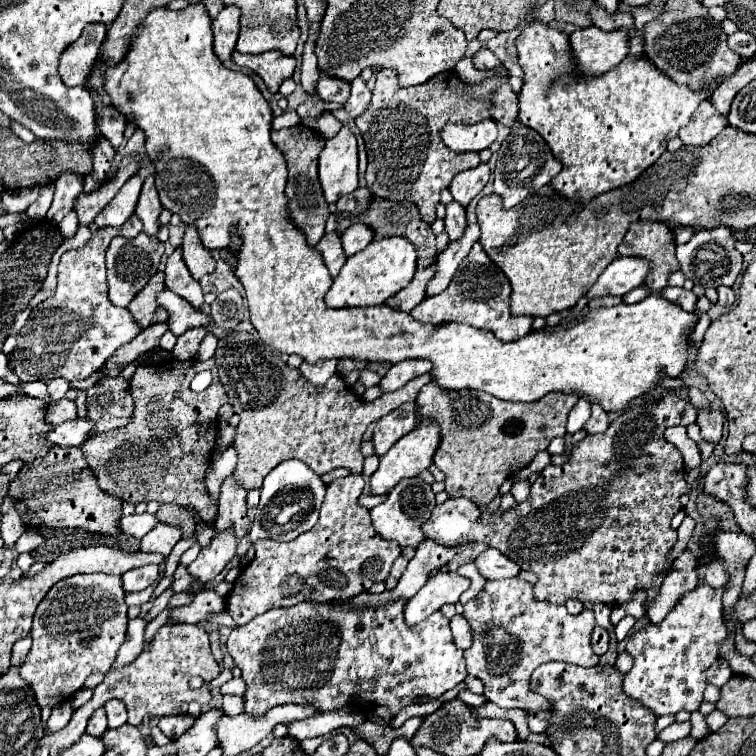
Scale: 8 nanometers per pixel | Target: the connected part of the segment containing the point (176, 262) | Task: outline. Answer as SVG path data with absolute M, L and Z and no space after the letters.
M176 248L176 252L168 258L168 264L166 264L166 286L176 292L178 296L182 296L184 300L188 300L194 308L202 308L204 304L204 294L202 294L202 288L200 284L190 276L186 264L182 262L182 256L180 256L180 248Z

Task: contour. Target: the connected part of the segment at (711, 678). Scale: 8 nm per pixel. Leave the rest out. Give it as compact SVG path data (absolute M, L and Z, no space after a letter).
M716 660L716 662L704 672L704 676L706 676L706 682L708 682L708 684L720 688L720 686L724 686L724 684L728 682L728 678L732 676L732 670L728 668L726 660Z

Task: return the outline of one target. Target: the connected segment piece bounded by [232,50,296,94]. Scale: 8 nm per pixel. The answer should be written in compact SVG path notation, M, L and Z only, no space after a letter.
M270 50L258 56L252 54L240 54L240 52L232 52L232 60L238 66L246 66L250 70L254 70L266 84L266 88L274 94L278 92L278 86L282 84L284 78L290 78L296 66L296 60L292 56L284 56L278 50Z

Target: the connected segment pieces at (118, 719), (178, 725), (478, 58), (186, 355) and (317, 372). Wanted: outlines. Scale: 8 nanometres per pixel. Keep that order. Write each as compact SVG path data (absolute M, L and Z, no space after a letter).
M108 700L104 704L104 710L108 714L108 728L118 728L126 724L126 708L120 700Z
M176 714L176 716L164 716L164 718L160 718L160 722L158 722L158 728L168 736L168 738L178 738L178 736L182 736L192 724L194 724L194 716L190 716L190 714Z
M482 48L478 50L474 56L472 56L472 62L478 70L486 70L486 68L500 68L502 62L488 50L488 48Z
M204 326L186 330L182 336L178 336L178 342L176 342L174 350L172 350L172 356L176 360L190 360L190 358L194 358L204 336L206 336L206 328Z
M322 360L320 364L302 364L300 374L312 386L324 386L326 380L336 372L336 360Z

